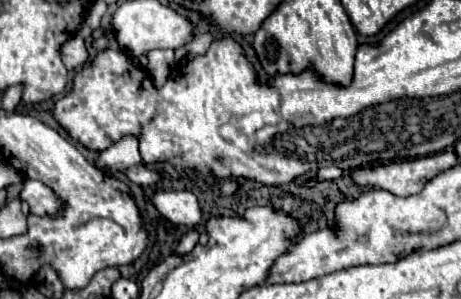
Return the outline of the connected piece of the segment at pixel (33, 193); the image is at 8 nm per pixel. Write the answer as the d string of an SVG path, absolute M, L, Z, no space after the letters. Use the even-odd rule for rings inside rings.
M32 179L24 181L20 199L28 201L32 215L56 217L56 215L60 215L60 211L64 211L64 201L48 185L44 185L40 181L32 181Z

